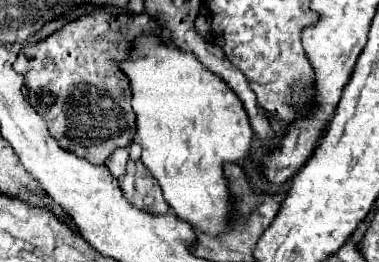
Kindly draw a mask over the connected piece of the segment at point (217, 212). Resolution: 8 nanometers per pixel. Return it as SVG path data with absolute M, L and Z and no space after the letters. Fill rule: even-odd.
M162 27L160 37L148 35L134 39L132 49L128 49L128 59L120 63L120 69L128 77L132 89L132 109L136 113L136 135L142 145L142 161L158 179L172 213L188 221L198 231L210 235L224 233L224 229L230 227L230 195L222 175L222 165L242 161L248 155L252 141L252 127L242 101L220 79L220 75L212 75L212 71L208 71L192 53L180 51L180 47L176 47L170 39L166 27Z

